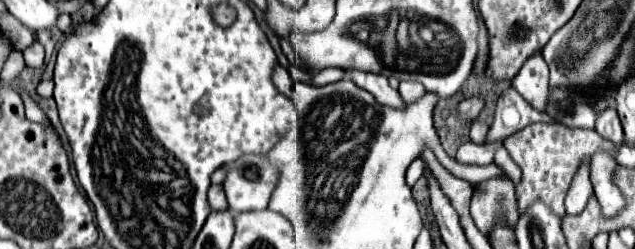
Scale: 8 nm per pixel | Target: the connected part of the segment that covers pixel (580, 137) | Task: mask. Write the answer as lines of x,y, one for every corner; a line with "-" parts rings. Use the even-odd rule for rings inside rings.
533,123
525,129
513,133
503,141
511,159
521,167
523,177
515,185
515,195
519,203
519,213
523,215
535,201
545,203
557,217
565,215
565,195
567,189
585,159
591,159
597,151
605,151
615,159
617,145
603,139
595,129
569,129
559,127
559,123

